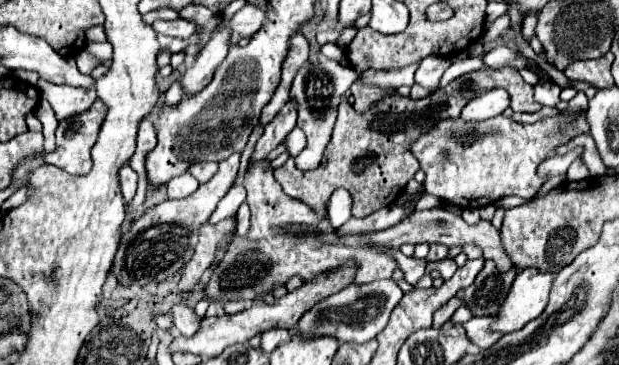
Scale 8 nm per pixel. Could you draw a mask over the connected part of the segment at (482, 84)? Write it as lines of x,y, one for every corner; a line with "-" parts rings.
511,67
483,69
483,71
463,75
455,79
453,83
449,83
445,89
437,89
419,101
411,97
409,99
395,97
399,93
387,95
383,101
383,113
381,113
381,103
375,103
371,111
365,111
363,115
359,115
349,101
343,101
339,105
339,117
337,117
331,141
327,145
327,151
323,155
323,163
315,171
299,171
293,159
289,159
283,167
275,169
275,179
279,181
279,185
289,197
301,199
303,203
311,205
313,211
320,216
327,214
333,191
347,189
353,197
353,207
351,207
353,217
367,217
379,211
381,207
389,207
391,203
395,203
397,197
405,191
405,185
419,171
419,161
409,151
409,145
421,133
425,133
433,123
445,117
459,117
467,101
495,87
503,87
509,91
513,111
541,109
541,105
533,101
533,87
527,85
521,79
521,75

